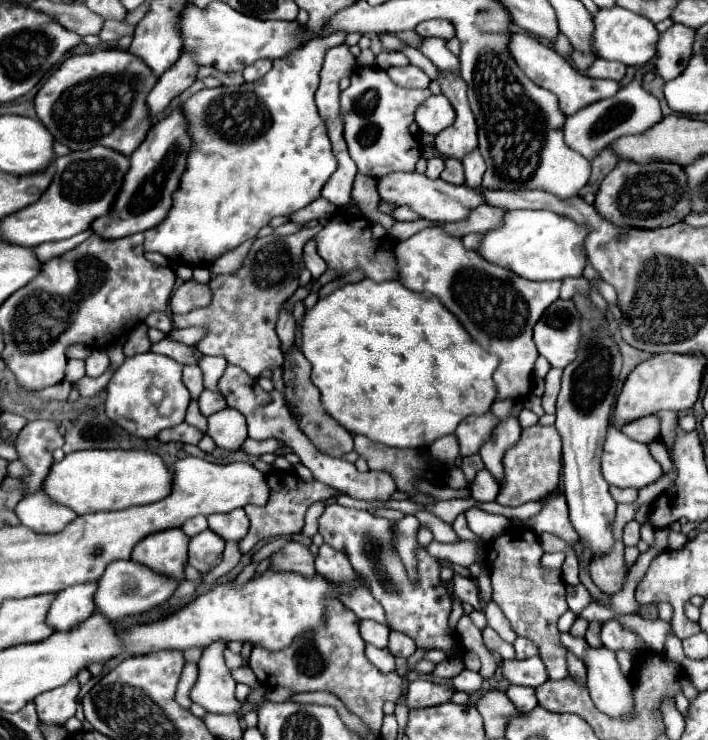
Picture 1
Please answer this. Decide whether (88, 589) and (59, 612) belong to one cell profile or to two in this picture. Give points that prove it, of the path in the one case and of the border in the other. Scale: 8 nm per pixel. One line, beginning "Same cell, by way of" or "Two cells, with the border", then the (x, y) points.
Same cell, by way of (59, 609)

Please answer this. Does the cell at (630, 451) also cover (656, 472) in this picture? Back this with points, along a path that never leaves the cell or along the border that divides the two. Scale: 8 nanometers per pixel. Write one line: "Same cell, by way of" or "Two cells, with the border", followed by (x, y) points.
Same cell, by way of (641, 466)

